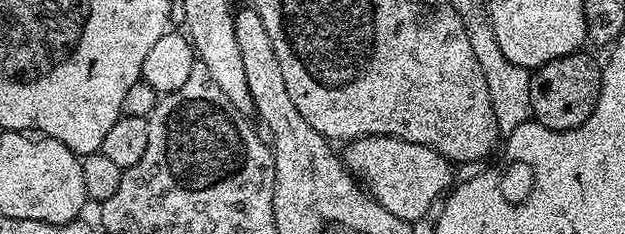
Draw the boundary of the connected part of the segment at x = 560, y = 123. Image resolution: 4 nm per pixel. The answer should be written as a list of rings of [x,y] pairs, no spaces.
[[[584,50],[573,55],[564,55],[555,61],[547,61],[547,65],[536,68],[530,74],[532,118],[552,131],[575,129],[591,117],[595,109],[595,101],[599,101],[601,88],[600,62],[596,63]]]

